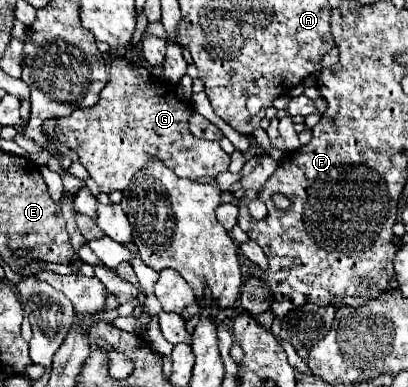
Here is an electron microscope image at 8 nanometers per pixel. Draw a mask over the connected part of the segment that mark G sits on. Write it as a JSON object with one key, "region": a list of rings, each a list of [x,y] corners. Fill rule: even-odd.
{"region":[[[116,57],[110,65],[110,79],[108,85],[100,93],[100,101],[88,109],[78,109],[76,113],[68,117],[56,119],[56,133],[58,139],[74,149],[80,155],[80,163],[88,169],[92,179],[98,183],[102,193],[110,191],[124,191],[132,175],[148,163],[150,157],[162,159],[164,165],[168,165],[178,177],[186,179],[200,179],[200,177],[214,177],[218,173],[228,171],[230,155],[222,151],[218,141],[202,141],[194,139],[188,129],[188,119],[194,113],[192,105],[188,107],[184,101],[180,101],[170,87],[166,87],[162,81],[154,79],[148,69],[142,69],[142,77],[132,75],[130,61],[124,57]]]}

